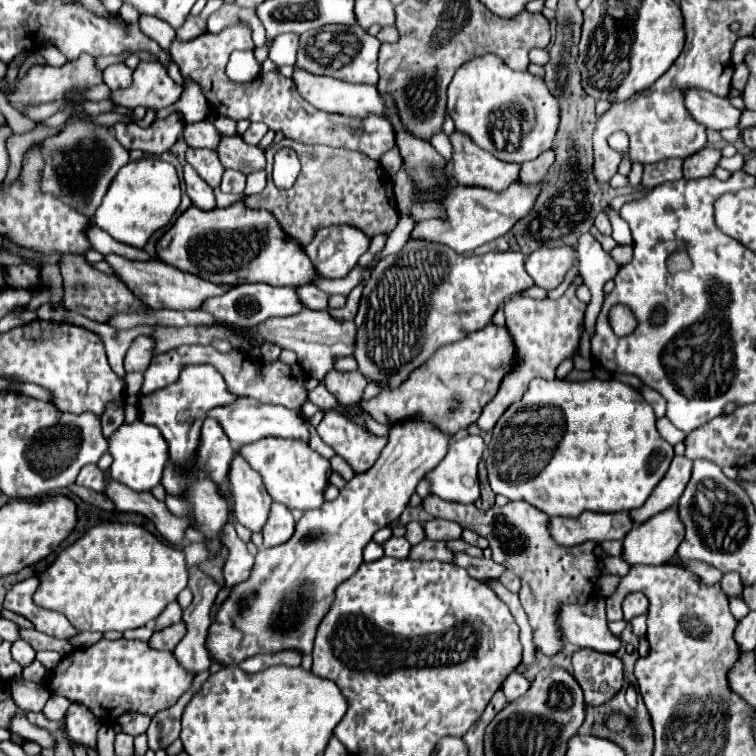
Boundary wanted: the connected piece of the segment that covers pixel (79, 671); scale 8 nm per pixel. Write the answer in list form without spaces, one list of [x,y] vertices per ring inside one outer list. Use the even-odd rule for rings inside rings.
[[[122,637],[116,641],[100,639],[90,647],[80,651],[74,649],[64,655],[60,663],[50,671],[48,689],[52,695],[64,695],[72,703],[86,705],[96,719],[102,717],[104,723],[112,725],[120,715],[130,711],[154,717],[166,709],[166,695],[170,709],[190,689],[192,679],[194,673],[186,671],[176,661],[172,651],[154,651],[146,641],[130,641]],[[126,701],[130,701],[130,705],[126,705]]]

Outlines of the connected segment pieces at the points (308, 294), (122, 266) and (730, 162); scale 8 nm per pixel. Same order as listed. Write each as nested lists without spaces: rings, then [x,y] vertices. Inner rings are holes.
[[[316,285],[300,287],[300,289],[296,289],[296,291],[298,291],[300,299],[304,299],[304,305],[306,305],[308,309],[314,309],[314,311],[324,311],[324,309],[328,309],[328,299],[330,299],[330,295],[324,293],[322,289],[318,289]]]
[[[106,255],[106,261],[116,269],[122,283],[126,283],[136,297],[140,297],[150,309],[200,309],[206,299],[224,295],[232,289],[232,285],[212,283],[198,275],[190,275],[186,271],[180,271],[160,259],[148,259],[148,261],[130,261],[120,255]]]
[[[736,153],[734,157],[720,157],[720,167],[728,169],[730,173],[740,171],[740,169],[742,169],[742,165],[744,165],[744,159],[742,159],[742,155],[740,155],[740,153]]]

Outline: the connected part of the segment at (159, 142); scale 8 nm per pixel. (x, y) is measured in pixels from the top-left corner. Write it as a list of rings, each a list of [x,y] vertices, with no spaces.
[[[172,111],[166,119],[156,119],[148,129],[142,129],[136,123],[114,125],[114,135],[120,145],[128,151],[140,149],[144,153],[164,153],[168,151],[184,129],[184,121],[178,111]]]

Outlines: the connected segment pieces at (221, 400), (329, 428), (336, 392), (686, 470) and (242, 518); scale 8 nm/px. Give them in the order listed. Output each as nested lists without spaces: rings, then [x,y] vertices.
[[[192,365],[182,371],[182,375],[176,383],[164,387],[160,391],[140,395],[138,411],[140,411],[140,419],[144,423],[156,425],[160,429],[160,433],[164,435],[164,439],[168,443],[170,461],[180,467],[190,467],[194,463],[194,453],[200,443],[198,437],[200,437],[202,421],[206,419],[206,411],[210,411],[216,405],[232,403],[232,399],[236,399],[236,397],[228,395],[222,375],[212,365]]]
[[[332,411],[324,413],[324,419],[316,431],[322,441],[336,451],[336,455],[346,459],[356,475],[366,473],[376,463],[376,457],[386,445],[386,437],[378,437],[356,425],[352,419]]]
[[[330,371],[324,377],[326,389],[342,403],[342,405],[354,405],[360,401],[364,387],[368,381],[364,381],[364,375],[360,371],[342,373],[342,371]]]
[[[676,455],[672,459],[672,465],[666,471],[664,479],[658,483],[656,491],[652,493],[652,499],[648,499],[648,503],[644,503],[644,507],[640,507],[640,511],[630,511],[632,519],[636,519],[636,525],[654,517],[656,513],[660,513],[668,507],[674,507],[690,481],[690,473],[692,473],[692,461],[684,455],[682,457]]]
[[[234,455],[230,467],[230,487],[234,495],[234,515],[238,523],[242,523],[252,533],[262,531],[268,521],[272,497],[260,483],[260,475],[256,475],[240,455]]]

